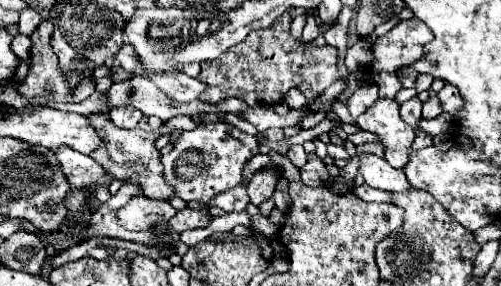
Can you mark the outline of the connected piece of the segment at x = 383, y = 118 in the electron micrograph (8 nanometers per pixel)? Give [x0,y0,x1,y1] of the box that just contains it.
[356,97,416,169]

